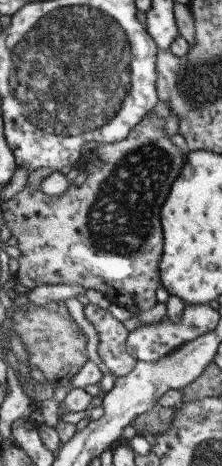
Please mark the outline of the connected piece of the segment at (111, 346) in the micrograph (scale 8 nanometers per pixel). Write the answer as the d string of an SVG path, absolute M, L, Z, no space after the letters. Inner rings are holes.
M94 304L83 305L84 319L98 335L97 355L115 376L126 375L136 365L137 359L126 353L128 331L110 312Z

